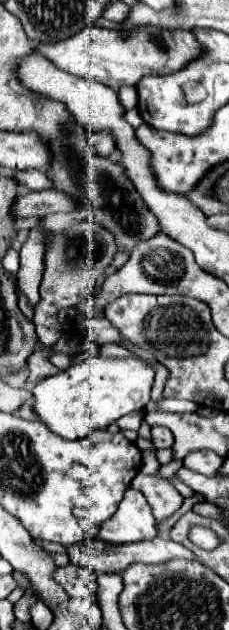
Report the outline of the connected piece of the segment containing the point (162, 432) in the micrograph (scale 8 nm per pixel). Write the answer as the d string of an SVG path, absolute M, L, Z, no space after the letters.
M152 427L152 441L158 449L172 447L172 433L166 427Z

